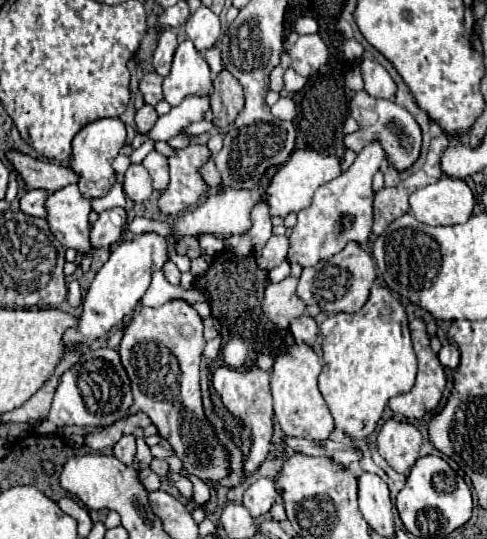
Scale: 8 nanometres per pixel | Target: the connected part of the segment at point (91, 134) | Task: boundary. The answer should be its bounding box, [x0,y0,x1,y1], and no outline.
[69,118,125,200]

